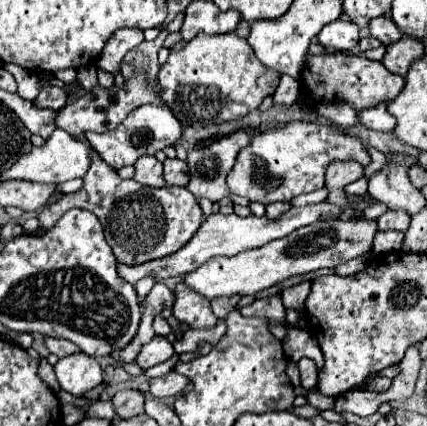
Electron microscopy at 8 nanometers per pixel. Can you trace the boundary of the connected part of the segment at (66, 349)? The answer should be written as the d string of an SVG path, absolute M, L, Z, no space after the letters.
M45 337L45 347L55 353L57 357L67 357L79 351L79 347L67 339L53 339L53 337Z

